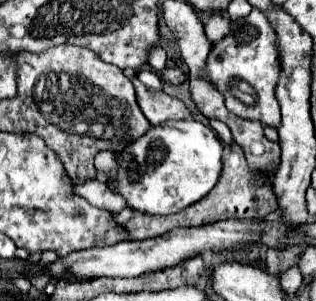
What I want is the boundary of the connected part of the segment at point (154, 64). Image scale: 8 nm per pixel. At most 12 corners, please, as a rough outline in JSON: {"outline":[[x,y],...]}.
{"outline":[[163,48],[149,54],[149,66],[155,70],[165,68],[167,54]]}

